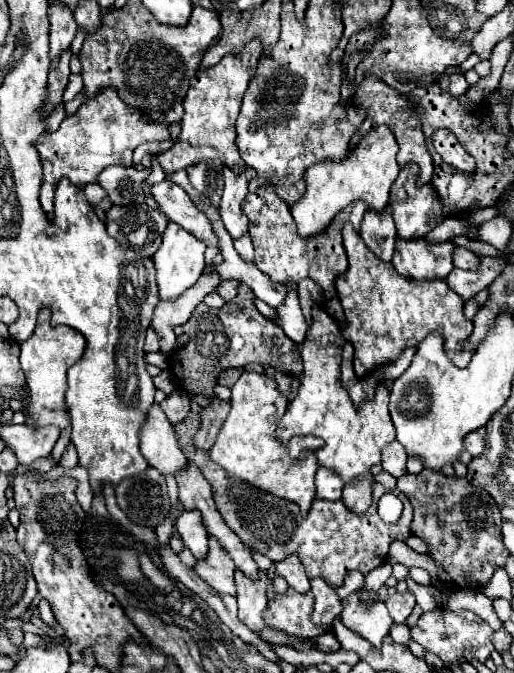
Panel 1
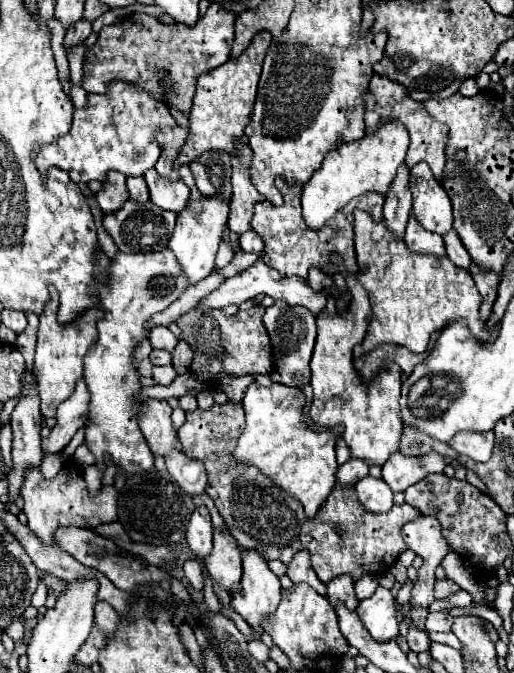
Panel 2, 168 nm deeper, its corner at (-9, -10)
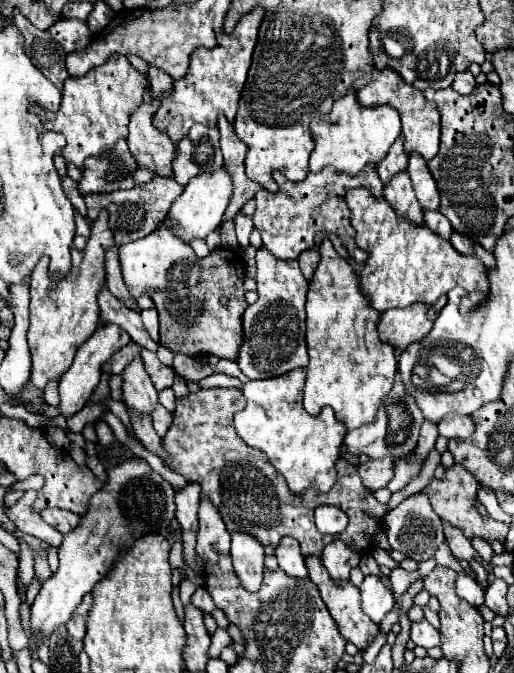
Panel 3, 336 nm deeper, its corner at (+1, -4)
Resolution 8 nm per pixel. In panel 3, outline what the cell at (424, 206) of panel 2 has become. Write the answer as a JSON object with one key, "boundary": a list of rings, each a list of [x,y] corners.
{"boundary":[[[412,153],[406,171],[412,179],[412,187],[414,187],[416,199],[420,201],[422,209],[424,211],[438,211],[438,205],[440,205],[438,189],[436,189],[436,183],[432,179],[428,167],[426,167],[424,157],[420,157],[418,153]]]}

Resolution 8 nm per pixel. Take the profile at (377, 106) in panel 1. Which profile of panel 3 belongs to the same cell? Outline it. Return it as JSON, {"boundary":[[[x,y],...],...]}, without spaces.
{"boundary":[[[392,69],[372,71],[372,81],[356,93],[358,103],[362,107],[378,107],[378,105],[392,105],[402,119],[402,135],[404,135],[404,151],[406,153],[420,153],[426,161],[430,161],[438,153],[440,143],[440,115],[436,111],[436,105],[432,101],[426,101],[422,91],[414,89],[412,85],[404,83],[398,73]]]}

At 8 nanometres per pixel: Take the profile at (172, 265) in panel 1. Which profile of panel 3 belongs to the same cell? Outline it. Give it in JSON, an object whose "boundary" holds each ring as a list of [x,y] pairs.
{"boundary":[[[220,169],[216,173],[200,173],[200,175],[196,175],[184,187],[182,195],[170,207],[170,213],[168,213],[168,219],[172,221],[170,231],[188,245],[194,239],[204,239],[208,233],[218,229],[218,225],[222,223],[222,215],[226,211],[230,195],[232,195],[232,179],[228,177],[228,173],[224,173],[224,169]]]}

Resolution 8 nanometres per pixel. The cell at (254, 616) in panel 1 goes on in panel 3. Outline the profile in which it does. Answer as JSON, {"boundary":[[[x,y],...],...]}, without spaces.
{"boundary":[[[244,533],[232,535],[234,573],[248,591],[258,591],[264,577],[264,547],[254,537]]]}

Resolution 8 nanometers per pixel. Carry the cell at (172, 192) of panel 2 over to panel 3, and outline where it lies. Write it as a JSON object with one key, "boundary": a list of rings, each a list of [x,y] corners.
{"boundary":[[[158,101],[142,103],[130,117],[128,147],[140,169],[148,169],[158,177],[172,177],[172,161],[176,159],[176,145],[166,133],[152,125],[152,115]]]}

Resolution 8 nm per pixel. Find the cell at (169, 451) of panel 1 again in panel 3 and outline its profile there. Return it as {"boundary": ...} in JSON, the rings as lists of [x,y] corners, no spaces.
{"boundary":[[[134,359],[124,371],[124,403],[128,409],[140,415],[152,415],[154,405],[158,403],[158,391],[150,381],[148,373],[144,371],[142,359]]]}

